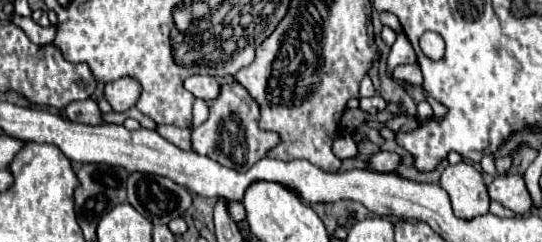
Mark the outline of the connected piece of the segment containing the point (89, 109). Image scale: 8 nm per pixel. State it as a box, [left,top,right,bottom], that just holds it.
[62,99,104,125]

